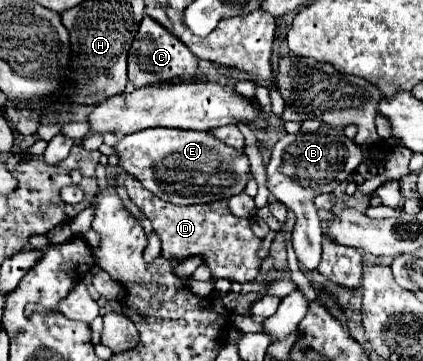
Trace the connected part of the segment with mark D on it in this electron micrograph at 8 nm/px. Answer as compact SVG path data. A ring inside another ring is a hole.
M119 173L113 181L115 185L123 185L127 189L133 203L143 209L143 213L147 215L147 219L151 219L153 229L157 233L165 231L165 241L161 233L161 247L163 247L161 255L165 259L181 261L191 255L201 255L203 265L209 267L213 279L223 277L235 283L249 283L257 277L259 265L261 265L261 259L257 257L257 253L263 245L263 239L259 239L251 231L251 219L235 217L229 211L227 201L213 201L213 203L201 203L201 205L171 205L157 199L157 195L153 195L149 189L141 187L141 181L133 179L129 173ZM203 247L205 251L215 251L215 255L201 253Z

